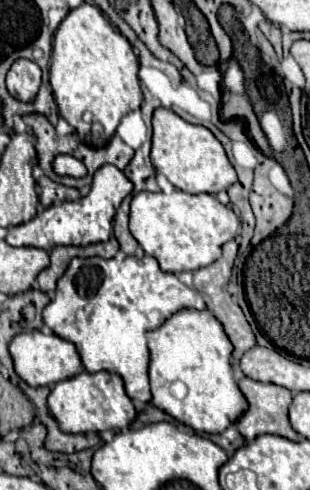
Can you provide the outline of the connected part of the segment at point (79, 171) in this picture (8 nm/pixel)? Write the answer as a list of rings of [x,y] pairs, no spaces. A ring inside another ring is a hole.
[[[58,154],[52,160],[52,168],[56,170],[56,174],[60,176],[74,176],[74,178],[82,178],[86,174],[86,168],[80,160],[70,158],[68,154]]]

